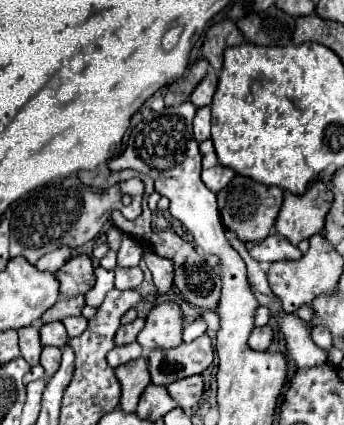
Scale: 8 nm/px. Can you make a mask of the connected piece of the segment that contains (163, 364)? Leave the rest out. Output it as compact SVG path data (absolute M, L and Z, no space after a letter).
M204 334L170 350L152 350L148 354L148 368L154 384L170 386L176 380L202 374L212 364L212 360L212 340L208 334Z

